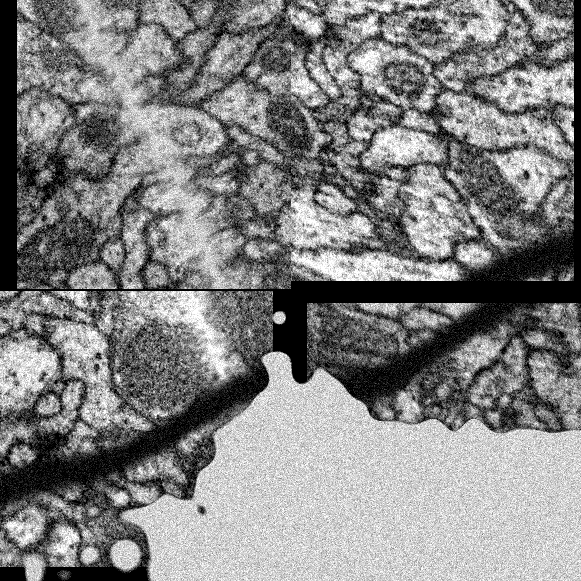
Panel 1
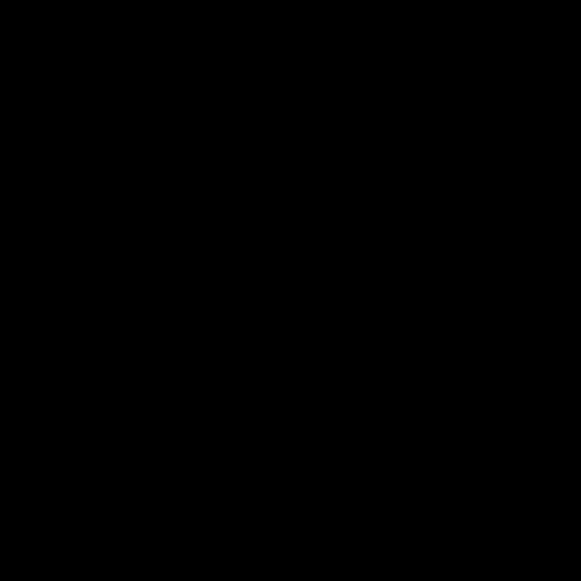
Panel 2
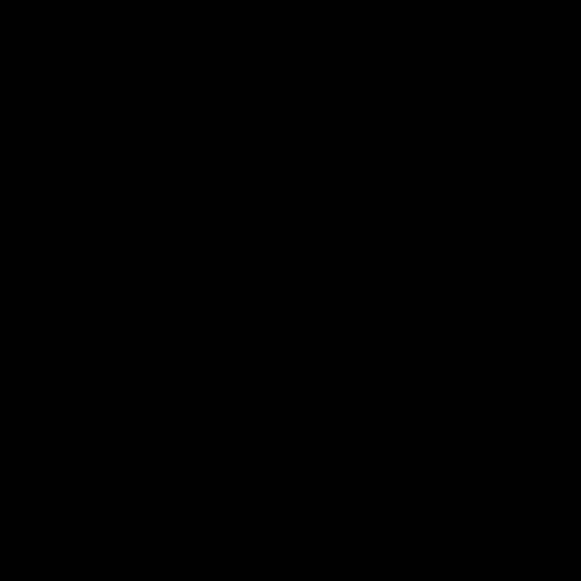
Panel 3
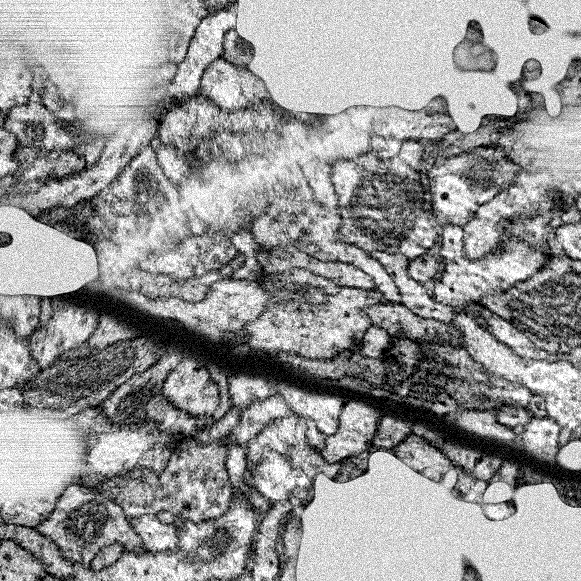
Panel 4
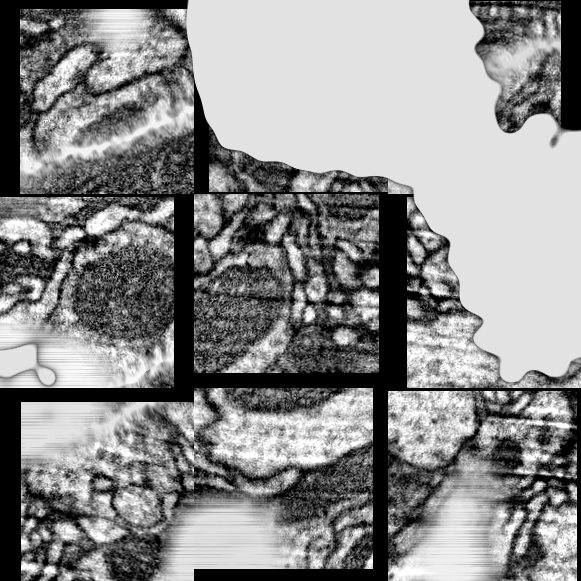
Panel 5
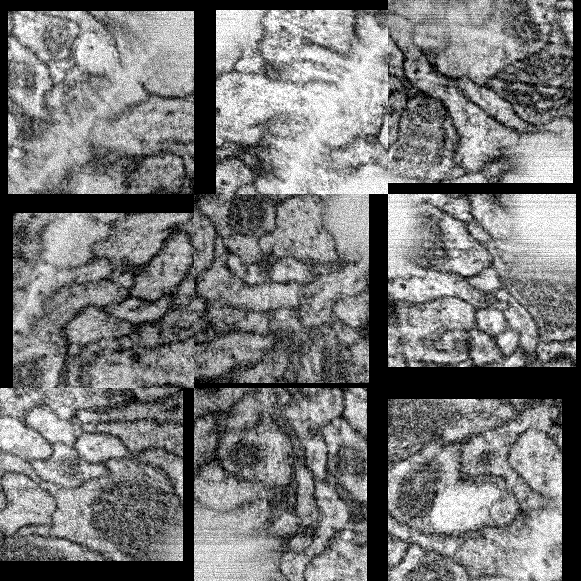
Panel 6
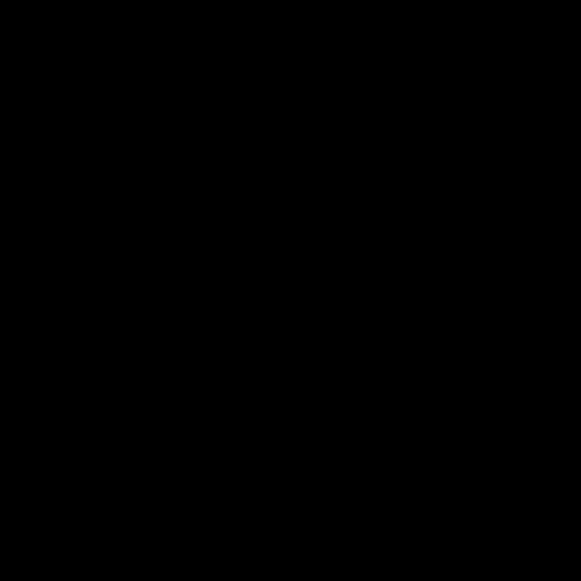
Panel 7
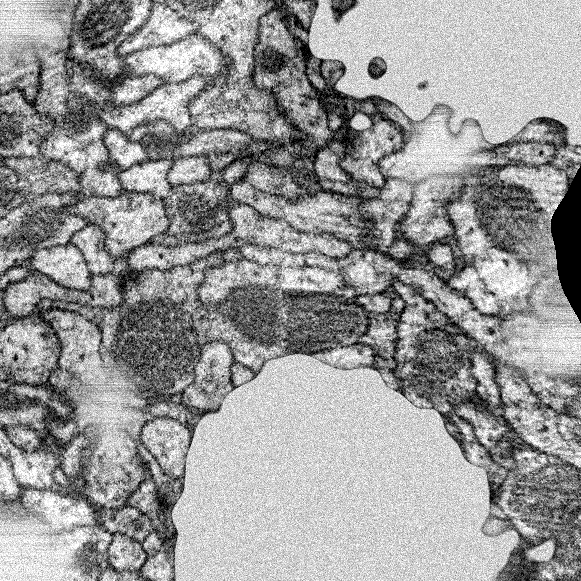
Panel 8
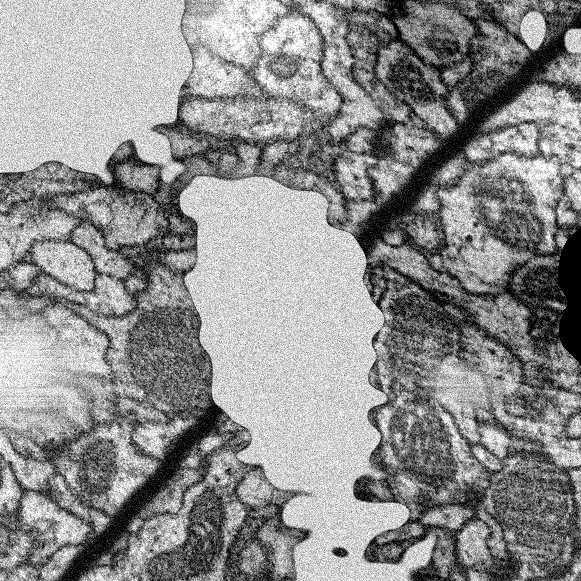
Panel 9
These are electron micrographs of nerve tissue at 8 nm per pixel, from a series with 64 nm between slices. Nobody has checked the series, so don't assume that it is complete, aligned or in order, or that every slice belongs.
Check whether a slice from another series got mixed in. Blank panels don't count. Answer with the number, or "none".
5

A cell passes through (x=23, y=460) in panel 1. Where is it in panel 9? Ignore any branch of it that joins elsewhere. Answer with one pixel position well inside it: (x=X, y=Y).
(x=24, y=446)

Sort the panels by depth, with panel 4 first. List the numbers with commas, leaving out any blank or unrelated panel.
4, 6, 9, 8, 1

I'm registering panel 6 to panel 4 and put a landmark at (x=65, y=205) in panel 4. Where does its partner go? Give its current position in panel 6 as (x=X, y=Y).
(x=251, y=366)

